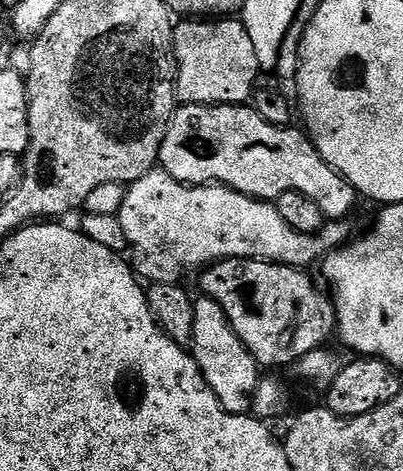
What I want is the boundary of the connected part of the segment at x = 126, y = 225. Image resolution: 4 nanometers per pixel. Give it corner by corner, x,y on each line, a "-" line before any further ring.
153,170
149,174
145,174
141,179
136,180
134,184
127,188
127,197
121,206
118,214
121,226
125,230
125,238
128,245
139,255
139,268
137,264
137,272
144,281
151,284
178,284
184,278
186,272
198,273
200,270
215,264
219,260
269,260
272,264
284,264
290,268
301,268
304,270
310,269
310,264
318,265
328,254
335,251
337,248
343,247
352,239
353,233
351,228
347,225
346,219
331,220
324,223
322,230
314,232
313,234
301,234
297,230
293,230
293,226
289,226
289,222
285,222
285,218
281,218
281,214
276,210
274,203
266,200
254,200
252,196
226,188
224,186
192,186
190,184
182,184
173,179
168,172
162,170

